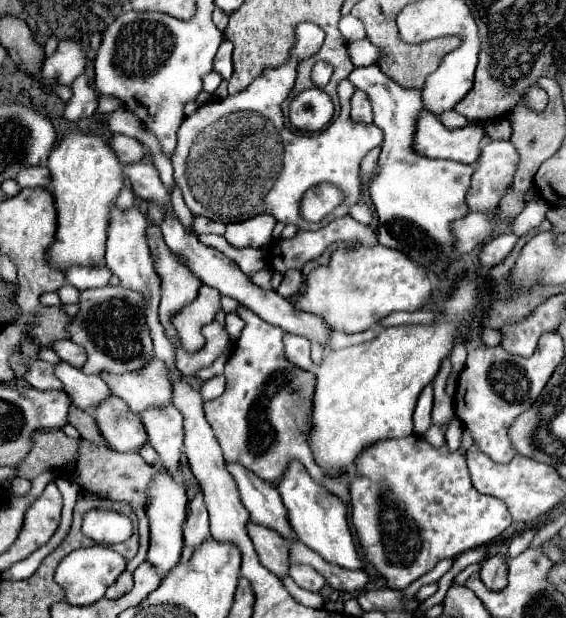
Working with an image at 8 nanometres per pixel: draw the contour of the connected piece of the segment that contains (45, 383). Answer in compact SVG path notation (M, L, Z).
M33 362L23 380L27 380L37 390L61 390L61 382L57 382L53 374L53 364L47 362Z

